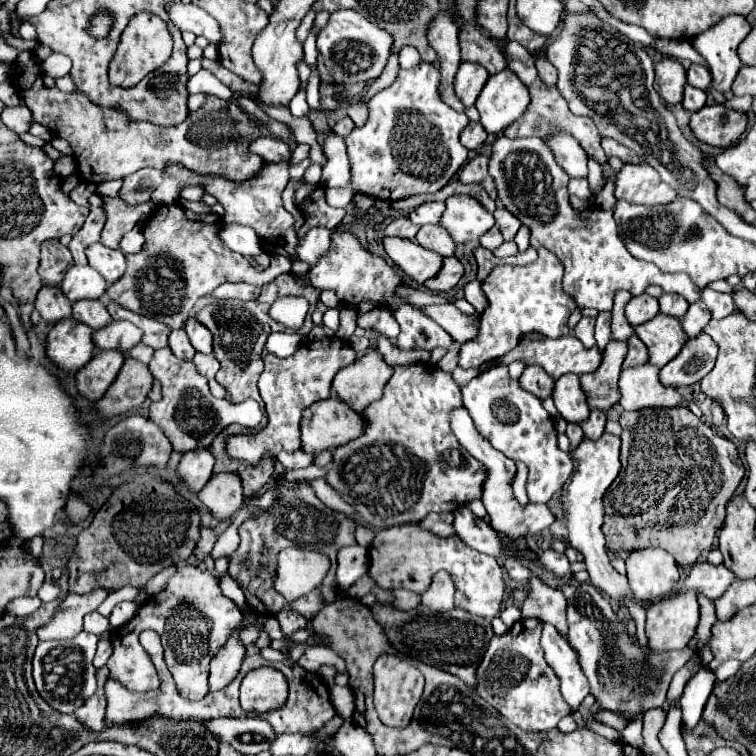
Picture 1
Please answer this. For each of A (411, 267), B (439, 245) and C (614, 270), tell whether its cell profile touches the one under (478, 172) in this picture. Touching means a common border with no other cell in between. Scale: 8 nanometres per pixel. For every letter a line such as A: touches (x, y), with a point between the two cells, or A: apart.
A: apart
B: apart
C: touches (492, 179)

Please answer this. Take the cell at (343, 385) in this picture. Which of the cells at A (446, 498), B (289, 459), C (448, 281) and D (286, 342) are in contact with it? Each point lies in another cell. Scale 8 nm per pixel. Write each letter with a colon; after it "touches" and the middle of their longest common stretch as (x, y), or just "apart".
A: touches (382, 392)
B: apart
C: apart
D: apart

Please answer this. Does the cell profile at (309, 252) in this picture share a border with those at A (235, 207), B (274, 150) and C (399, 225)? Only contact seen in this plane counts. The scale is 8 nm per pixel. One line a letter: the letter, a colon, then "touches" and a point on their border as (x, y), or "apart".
A: touches (296, 249)
B: apart
C: apart

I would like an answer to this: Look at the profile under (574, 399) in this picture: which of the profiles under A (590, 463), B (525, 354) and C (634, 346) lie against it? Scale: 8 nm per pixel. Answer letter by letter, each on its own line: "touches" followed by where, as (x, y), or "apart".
A: apart
B: touches (566, 374)
C: apart

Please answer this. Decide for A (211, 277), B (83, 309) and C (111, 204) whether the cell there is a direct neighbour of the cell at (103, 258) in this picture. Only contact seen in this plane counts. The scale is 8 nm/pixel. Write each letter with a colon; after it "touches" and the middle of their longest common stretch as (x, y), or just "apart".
A: touches (123, 273)
B: apart
C: touches (108, 246)

